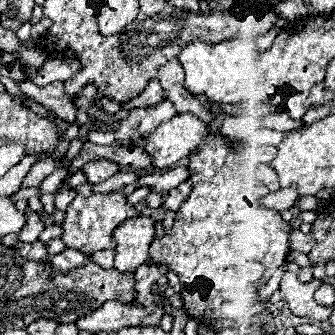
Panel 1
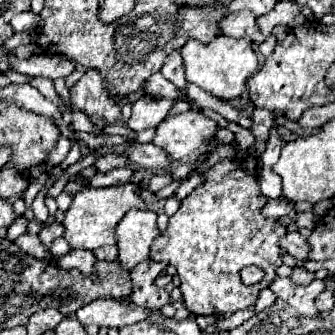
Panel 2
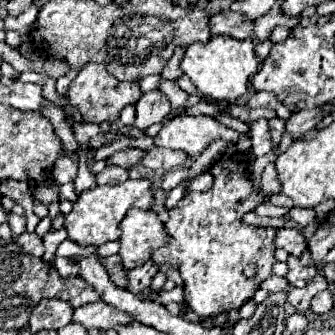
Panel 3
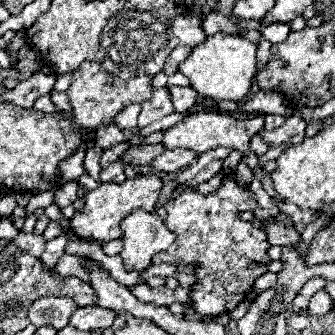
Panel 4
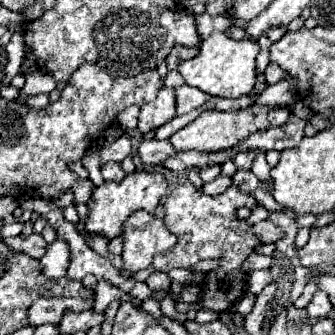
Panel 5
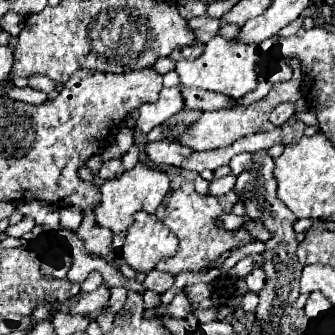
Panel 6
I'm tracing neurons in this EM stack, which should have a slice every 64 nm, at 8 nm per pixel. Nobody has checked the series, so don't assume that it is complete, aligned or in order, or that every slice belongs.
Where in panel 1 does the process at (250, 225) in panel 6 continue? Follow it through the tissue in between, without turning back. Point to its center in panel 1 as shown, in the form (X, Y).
(303, 243)

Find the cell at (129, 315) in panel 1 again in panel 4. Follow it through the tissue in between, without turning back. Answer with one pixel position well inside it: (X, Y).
(88, 318)

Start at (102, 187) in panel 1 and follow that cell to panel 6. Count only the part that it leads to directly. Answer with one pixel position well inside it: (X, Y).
(112, 169)

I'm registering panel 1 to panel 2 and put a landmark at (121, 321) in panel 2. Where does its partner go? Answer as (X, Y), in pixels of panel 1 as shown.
(121, 326)

